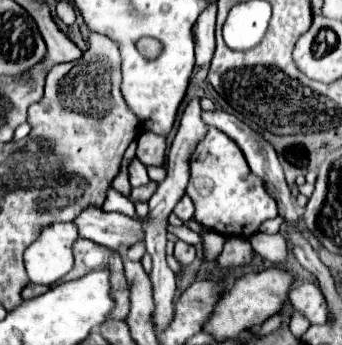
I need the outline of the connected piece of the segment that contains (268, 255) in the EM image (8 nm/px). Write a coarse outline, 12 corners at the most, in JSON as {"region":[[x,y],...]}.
{"region":[[256,234],[252,248],[266,260],[286,260],[288,244],[280,234]]}

